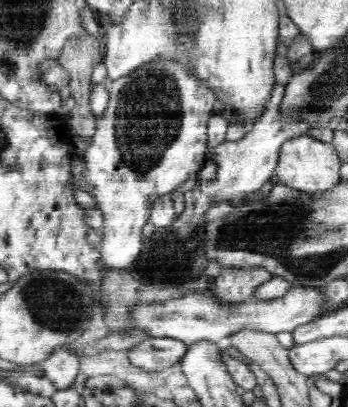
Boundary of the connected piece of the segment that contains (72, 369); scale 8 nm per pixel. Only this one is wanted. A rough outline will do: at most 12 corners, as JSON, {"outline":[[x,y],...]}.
{"outline":[[65,344],[44,360],[44,375],[57,391],[70,387],[80,357]]}

